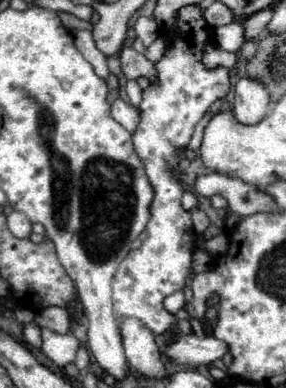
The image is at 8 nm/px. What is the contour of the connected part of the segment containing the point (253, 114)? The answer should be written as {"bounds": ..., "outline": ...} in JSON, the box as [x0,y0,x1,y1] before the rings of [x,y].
{"bounds":[234,77,270,125],"outline":[[[240,77],[234,87],[234,115],[240,123],[254,125],[266,117],[270,93],[260,79]]]}

